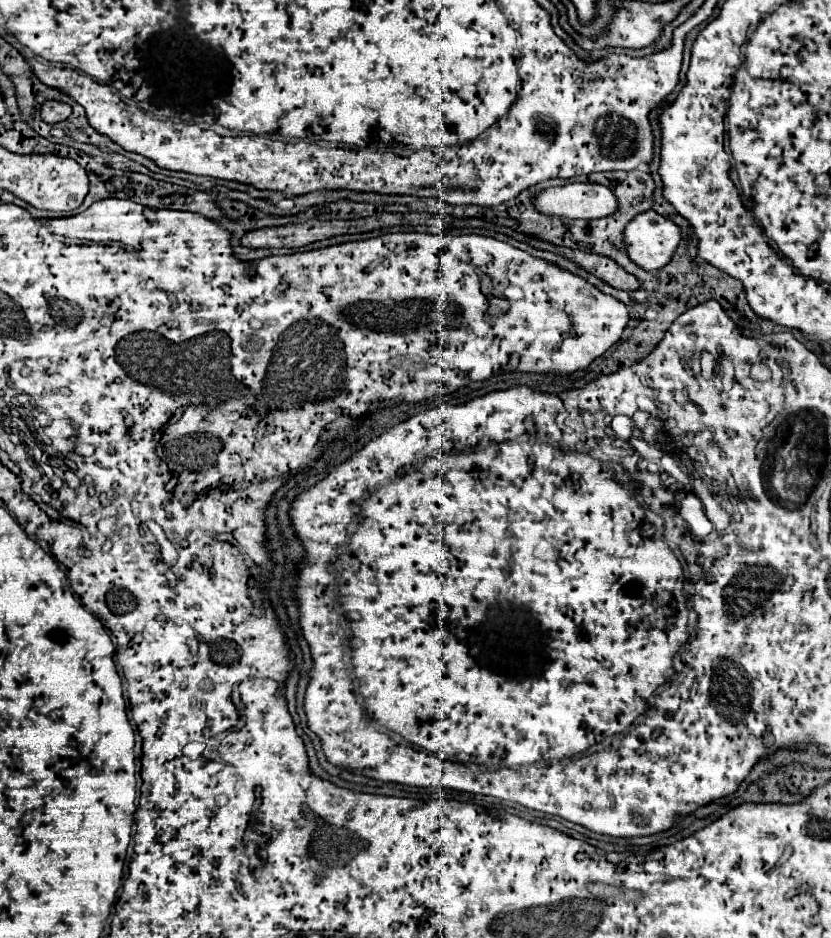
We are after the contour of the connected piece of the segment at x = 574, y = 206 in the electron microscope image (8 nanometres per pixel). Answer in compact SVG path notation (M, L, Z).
M570 183L564 187L548 187L534 197L534 207L544 215L566 217L566 219L600 219L616 211L616 197L608 187L596 183Z

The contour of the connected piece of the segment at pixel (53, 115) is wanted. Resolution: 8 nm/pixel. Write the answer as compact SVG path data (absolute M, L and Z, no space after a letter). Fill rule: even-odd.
M46 101L42 107L42 119L46 123L60 123L66 121L70 117L72 109L66 103L58 103L58 101Z

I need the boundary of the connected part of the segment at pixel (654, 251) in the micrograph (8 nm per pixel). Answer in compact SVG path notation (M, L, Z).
M654 211L636 215L634 221L624 227L626 253L644 271L664 267L672 259L680 239L680 229Z

